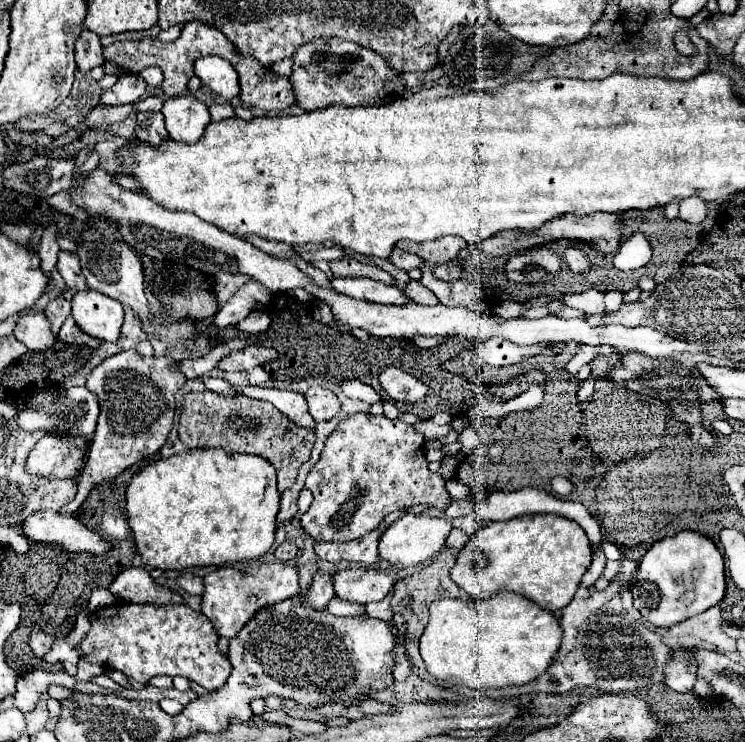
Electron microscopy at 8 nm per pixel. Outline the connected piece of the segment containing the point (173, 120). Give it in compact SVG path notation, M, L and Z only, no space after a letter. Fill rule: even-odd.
M174 96L164 102L162 108L166 130L172 140L194 144L210 122L208 106L194 96Z

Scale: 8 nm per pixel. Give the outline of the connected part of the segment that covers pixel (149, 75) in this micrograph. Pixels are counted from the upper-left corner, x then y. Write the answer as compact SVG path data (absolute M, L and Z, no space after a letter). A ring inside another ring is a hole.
M158 66L144 68L144 70L140 72L140 76L142 76L142 78L148 82L148 86L152 86L152 88L160 88L162 82L164 82L164 74L162 74L162 70L160 70Z

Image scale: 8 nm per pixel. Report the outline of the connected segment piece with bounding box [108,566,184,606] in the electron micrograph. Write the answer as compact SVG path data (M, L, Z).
M122 568L110 588L108 588L114 596L132 602L132 604L154 604L154 606L174 606L174 604L184 604L184 598L154 582L154 578L146 572L146 568Z

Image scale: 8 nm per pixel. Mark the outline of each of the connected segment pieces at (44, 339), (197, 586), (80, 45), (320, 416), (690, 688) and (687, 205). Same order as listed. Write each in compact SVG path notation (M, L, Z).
M24 314L14 326L14 336L28 346L28 350L46 350L56 340L44 314Z
M182 574L178 578L178 584L192 596L202 596L204 594L204 582L200 576L194 576L194 574Z
M86 28L76 40L76 64L78 64L78 70L92 70L94 66L104 64L100 36Z
M314 386L306 392L309 412L316 422L324 422L340 414L340 402L332 390Z
M686 648L672 652L672 658L668 658L666 666L666 684L678 692L678 694L694 694L696 684L696 666L692 658L686 658Z
M690 196L680 202L680 216L686 222L692 222L692 224L702 222L706 218L706 214L708 214L708 206L698 196Z

